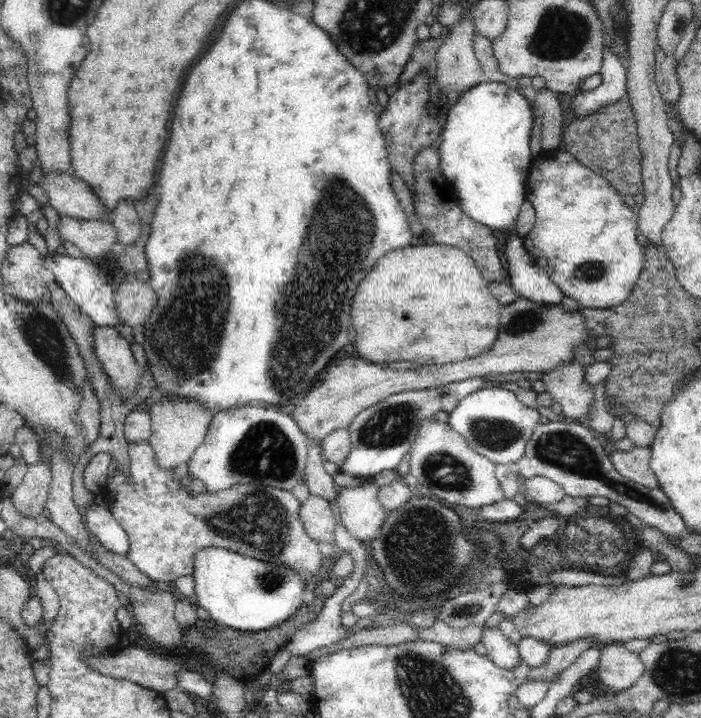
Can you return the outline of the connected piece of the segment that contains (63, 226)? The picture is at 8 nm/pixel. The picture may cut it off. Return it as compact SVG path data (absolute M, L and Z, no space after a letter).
M61 217L58 230L64 240L78 247L84 256L92 260L113 253L113 246L119 243L116 227L110 222Z

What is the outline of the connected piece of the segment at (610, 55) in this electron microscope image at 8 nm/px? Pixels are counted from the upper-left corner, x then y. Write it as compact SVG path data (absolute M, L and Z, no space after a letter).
M603 45L602 62L597 72L600 84L590 92L576 95L571 107L576 117L585 117L605 104L624 98L627 94L627 67L610 47Z

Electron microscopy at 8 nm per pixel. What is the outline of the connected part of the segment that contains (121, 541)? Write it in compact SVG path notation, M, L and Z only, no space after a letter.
M96 507L84 513L84 525L91 536L97 538L108 550L117 555L127 551L127 538L124 529L114 519L111 512Z

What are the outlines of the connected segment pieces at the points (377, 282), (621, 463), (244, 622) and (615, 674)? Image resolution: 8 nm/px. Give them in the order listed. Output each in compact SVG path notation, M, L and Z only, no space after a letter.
M428 242L423 246L412 246L404 248L396 252L390 252L388 256L384 256L382 260L378 260L378 264L374 266L374 270L370 272L364 280L360 282L351 305L351 325L357 332L356 340L353 343L354 356L366 362L388 366L392 362L413 362L415 366L425 367L426 365L442 365L446 363L455 363L464 359L474 358L481 352L489 349L497 335L500 310L504 306L500 305L496 298L491 294L491 284L482 279L478 266L466 255L462 250L455 247L444 247L443 245Z
M650 446L634 447L630 451L609 452L612 468L622 478L627 478L646 488L658 488L657 480L649 467Z
M204 548L194 558L194 579L196 579L196 598L200 607L210 612L216 623L239 631L259 631L272 628L284 622L297 611L300 603L310 593L304 587L303 580L287 568L272 566L255 558L248 558L239 552L225 548Z
M622 642L601 646L601 653L597 667L602 684L616 693L634 686L644 674L644 661L639 653L626 649Z

